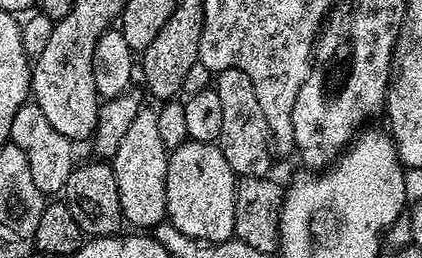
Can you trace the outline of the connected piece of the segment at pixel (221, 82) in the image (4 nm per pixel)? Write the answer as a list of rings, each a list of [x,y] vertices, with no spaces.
[[[226,68],[215,75],[214,89],[218,100],[222,103],[222,132],[218,145],[222,156],[226,156],[226,164],[230,164],[230,168],[237,176],[265,177],[272,166],[274,154],[270,149],[266,118],[262,116],[254,84],[250,84],[250,76],[246,76],[246,72],[238,68]]]

